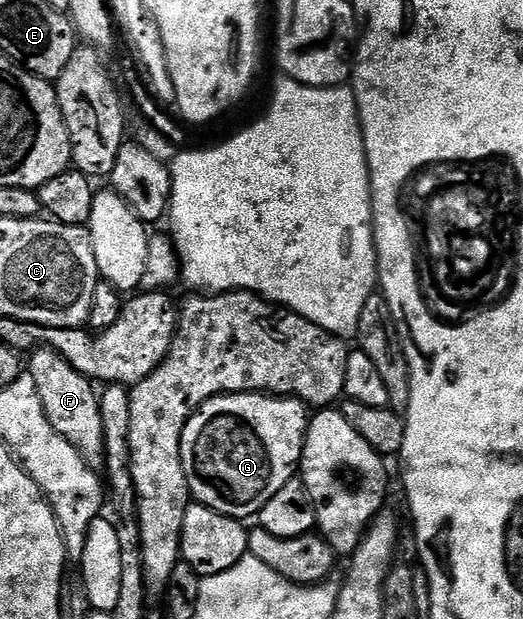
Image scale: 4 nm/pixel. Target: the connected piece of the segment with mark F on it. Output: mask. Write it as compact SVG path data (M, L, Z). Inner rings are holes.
M38 348L29 353L28 375L32 382L36 382L40 406L44 406L44 414L48 422L52 422L52 430L56 430L64 442L72 442L72 446L76 446L80 458L84 458L92 471L101 473L106 466L104 421L100 418L99 393L95 385L84 374L72 370L60 353L51 348Z

